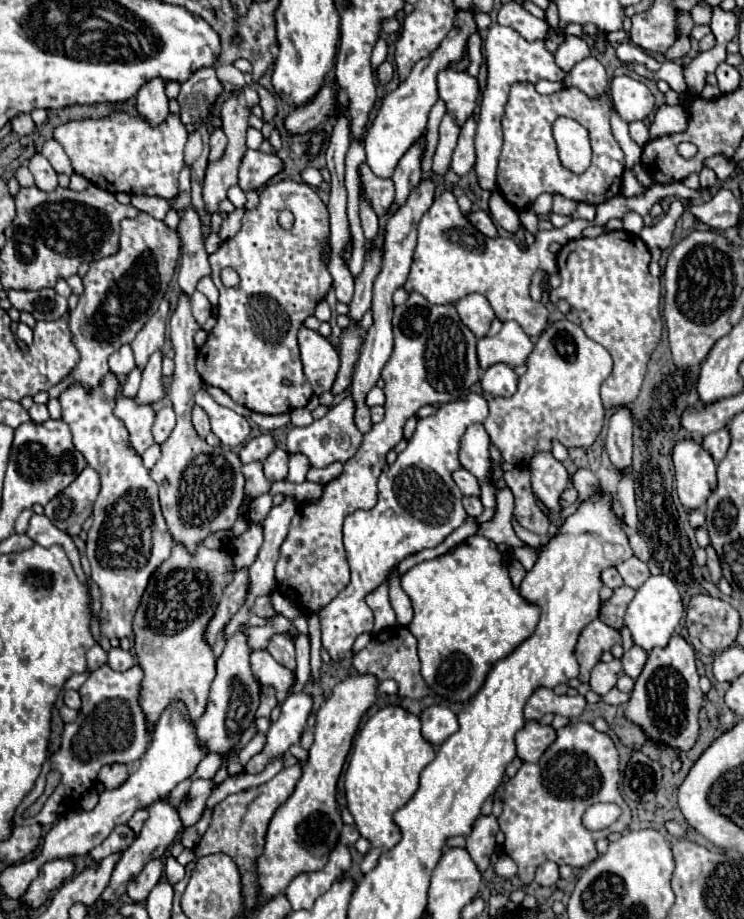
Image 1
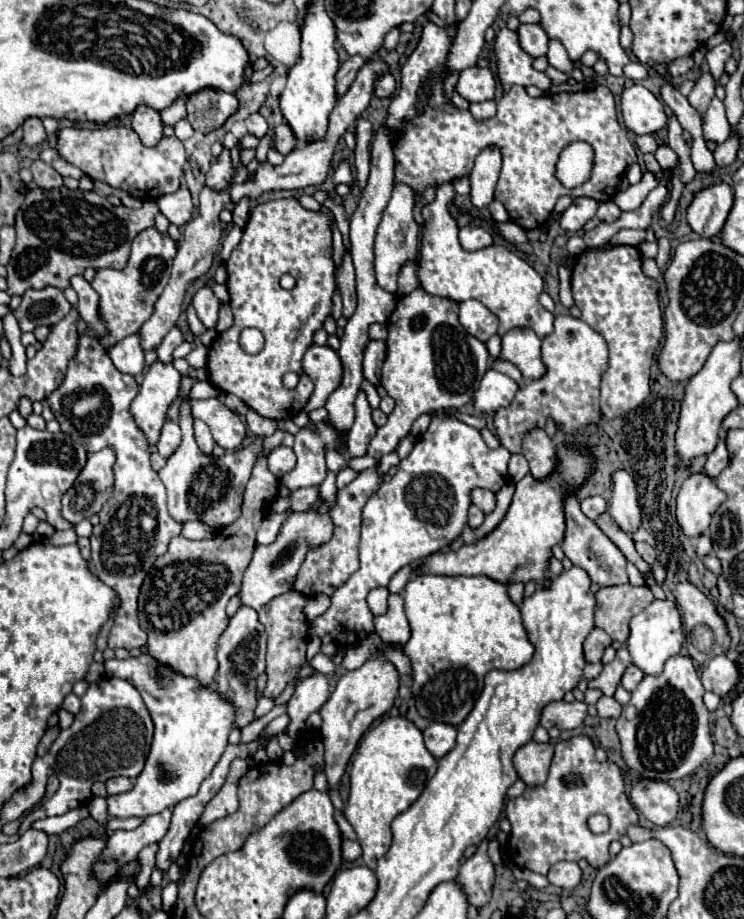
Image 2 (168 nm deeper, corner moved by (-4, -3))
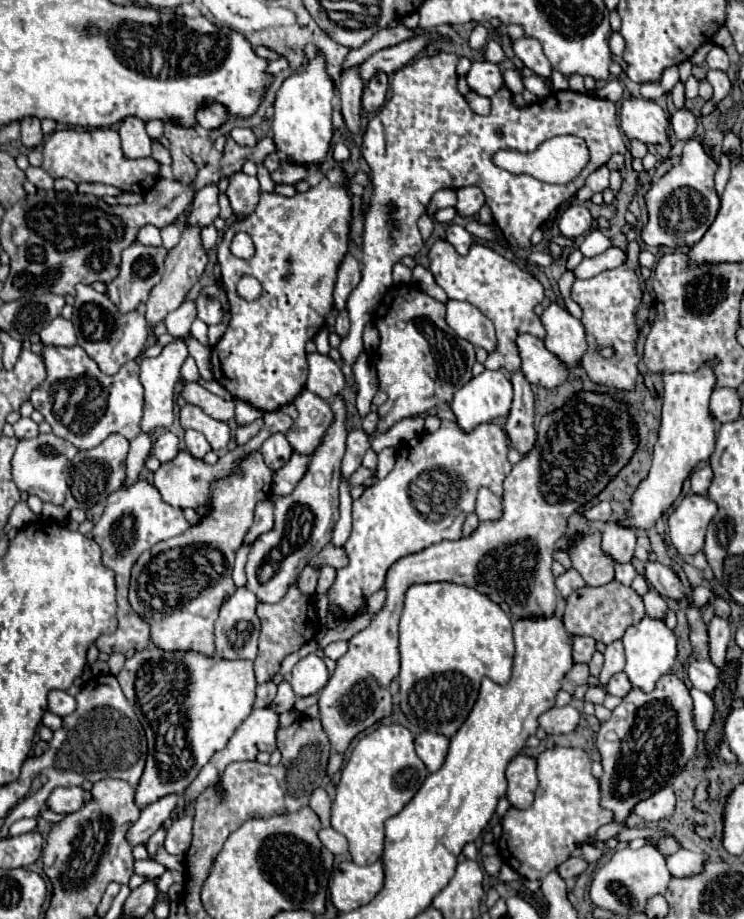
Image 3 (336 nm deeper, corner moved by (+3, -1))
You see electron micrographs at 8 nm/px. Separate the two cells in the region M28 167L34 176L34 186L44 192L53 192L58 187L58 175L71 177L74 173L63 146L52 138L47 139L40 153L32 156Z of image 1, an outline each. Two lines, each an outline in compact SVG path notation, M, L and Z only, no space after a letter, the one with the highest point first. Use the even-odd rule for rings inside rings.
M47 139L40 153L49 160L55 172L58 172L58 175L66 174L67 177L73 175L74 170L70 158L65 153L65 150L63 150L63 146L55 141L55 139Z
M34 154L29 162L29 171L34 176L34 186L44 192L53 192L58 187L58 172L43 154Z

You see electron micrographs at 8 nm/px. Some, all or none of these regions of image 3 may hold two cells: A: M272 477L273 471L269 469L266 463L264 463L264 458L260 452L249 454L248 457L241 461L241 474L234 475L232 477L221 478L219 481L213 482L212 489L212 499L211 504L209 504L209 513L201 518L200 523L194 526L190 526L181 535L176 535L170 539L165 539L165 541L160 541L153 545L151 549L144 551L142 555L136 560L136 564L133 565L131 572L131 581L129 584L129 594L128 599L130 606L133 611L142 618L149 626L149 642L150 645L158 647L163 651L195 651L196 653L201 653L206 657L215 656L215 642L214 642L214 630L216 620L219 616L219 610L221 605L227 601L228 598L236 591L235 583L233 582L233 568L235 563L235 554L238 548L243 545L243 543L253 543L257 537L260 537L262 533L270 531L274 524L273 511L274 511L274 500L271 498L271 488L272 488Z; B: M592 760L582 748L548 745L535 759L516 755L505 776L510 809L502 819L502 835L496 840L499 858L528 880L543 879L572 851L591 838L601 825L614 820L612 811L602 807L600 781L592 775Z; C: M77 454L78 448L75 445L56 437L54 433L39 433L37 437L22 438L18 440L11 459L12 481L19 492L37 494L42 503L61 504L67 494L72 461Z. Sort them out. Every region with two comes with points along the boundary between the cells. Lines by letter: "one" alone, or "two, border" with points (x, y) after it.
A: two, border (270, 498), (262, 500), (254, 508), (253, 521), (245, 535), (245, 541)
B: two, border (536, 759), (537, 787), (533, 800), (525, 808), (510, 806)
C: one

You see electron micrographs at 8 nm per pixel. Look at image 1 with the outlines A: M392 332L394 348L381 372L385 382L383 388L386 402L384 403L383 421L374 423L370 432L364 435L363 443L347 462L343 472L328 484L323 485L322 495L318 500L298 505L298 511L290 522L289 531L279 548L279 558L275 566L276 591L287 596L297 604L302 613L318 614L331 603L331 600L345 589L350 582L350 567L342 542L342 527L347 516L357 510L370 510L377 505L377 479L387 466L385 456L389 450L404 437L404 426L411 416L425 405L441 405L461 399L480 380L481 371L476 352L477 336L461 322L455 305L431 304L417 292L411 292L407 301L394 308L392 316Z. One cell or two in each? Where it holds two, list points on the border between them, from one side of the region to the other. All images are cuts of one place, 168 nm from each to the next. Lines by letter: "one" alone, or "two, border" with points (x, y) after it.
A: one

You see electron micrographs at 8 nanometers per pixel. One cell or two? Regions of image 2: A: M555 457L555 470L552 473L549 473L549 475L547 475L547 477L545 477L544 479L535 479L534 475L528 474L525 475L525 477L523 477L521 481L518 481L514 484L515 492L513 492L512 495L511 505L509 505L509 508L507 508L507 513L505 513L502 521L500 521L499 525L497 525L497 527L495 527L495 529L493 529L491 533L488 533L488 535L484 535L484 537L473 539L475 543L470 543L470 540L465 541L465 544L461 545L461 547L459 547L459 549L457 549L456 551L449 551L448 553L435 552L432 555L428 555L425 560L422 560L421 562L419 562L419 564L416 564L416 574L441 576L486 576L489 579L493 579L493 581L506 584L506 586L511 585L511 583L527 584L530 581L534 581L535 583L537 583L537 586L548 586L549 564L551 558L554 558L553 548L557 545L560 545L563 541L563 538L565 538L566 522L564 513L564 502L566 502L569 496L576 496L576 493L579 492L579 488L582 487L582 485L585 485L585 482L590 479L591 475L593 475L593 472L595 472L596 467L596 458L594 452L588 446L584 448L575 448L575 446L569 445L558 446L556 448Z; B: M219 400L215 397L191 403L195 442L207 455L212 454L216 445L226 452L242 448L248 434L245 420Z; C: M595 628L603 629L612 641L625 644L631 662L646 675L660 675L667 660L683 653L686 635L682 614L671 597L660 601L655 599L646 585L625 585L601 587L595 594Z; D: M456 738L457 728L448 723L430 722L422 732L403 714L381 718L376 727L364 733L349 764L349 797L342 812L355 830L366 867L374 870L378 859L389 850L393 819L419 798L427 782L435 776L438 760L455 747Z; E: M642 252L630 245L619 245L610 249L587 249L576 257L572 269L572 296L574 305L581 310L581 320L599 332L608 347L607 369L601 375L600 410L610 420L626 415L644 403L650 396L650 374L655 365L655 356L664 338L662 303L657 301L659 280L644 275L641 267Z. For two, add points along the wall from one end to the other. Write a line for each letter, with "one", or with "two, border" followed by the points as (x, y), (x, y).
A: one
B: two, border (194, 420), (198, 418), (206, 425), (216, 444)
C: two, border (654, 598), (630, 620), (629, 634), (625, 644)
D: two, border (422, 732), (424, 746), (437, 760)
E: one

